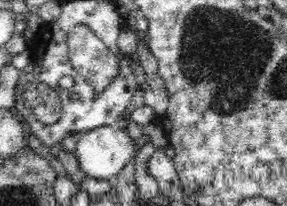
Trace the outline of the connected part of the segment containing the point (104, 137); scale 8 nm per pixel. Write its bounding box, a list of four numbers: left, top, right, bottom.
[73,125,137,181]

